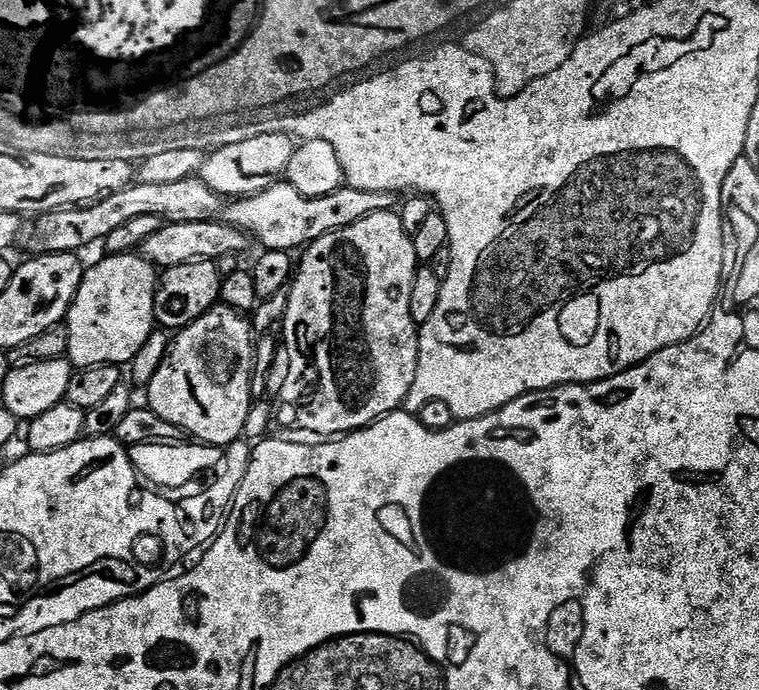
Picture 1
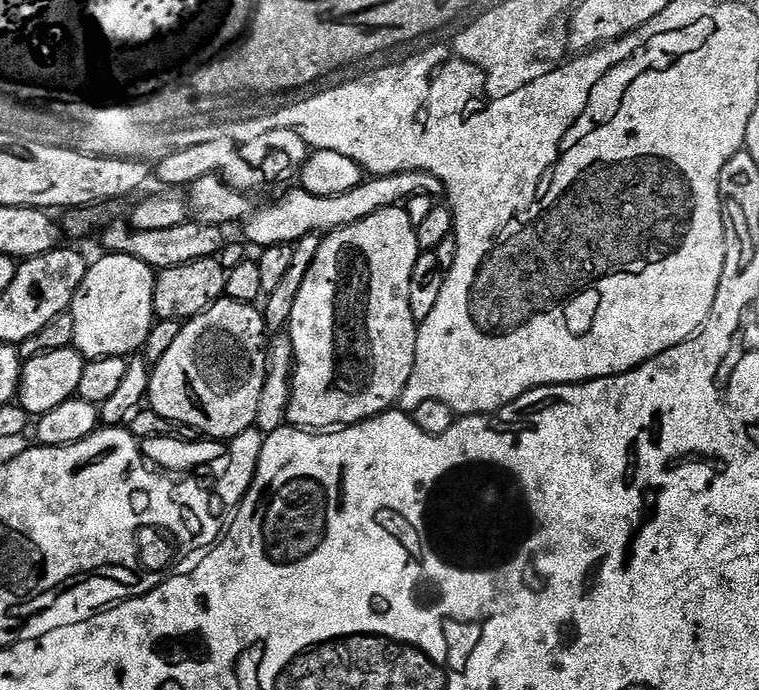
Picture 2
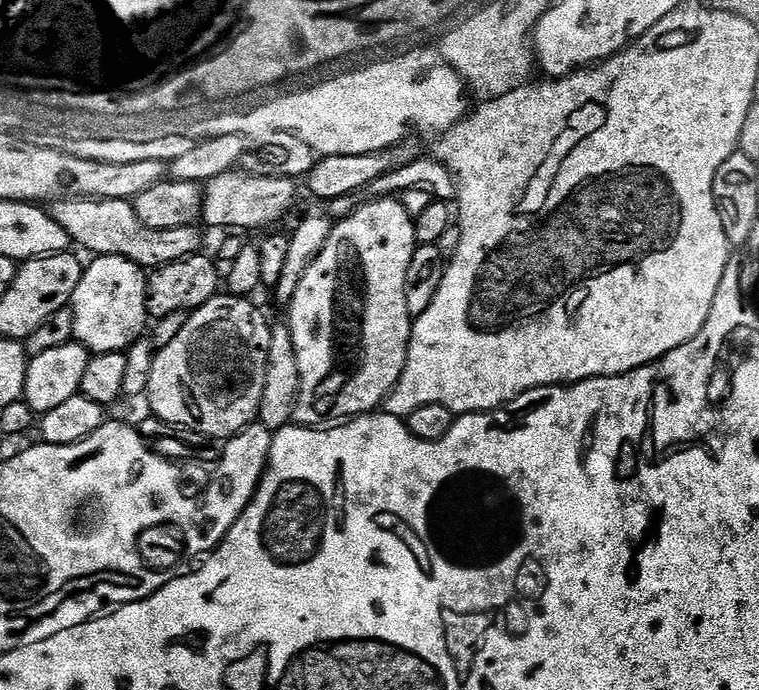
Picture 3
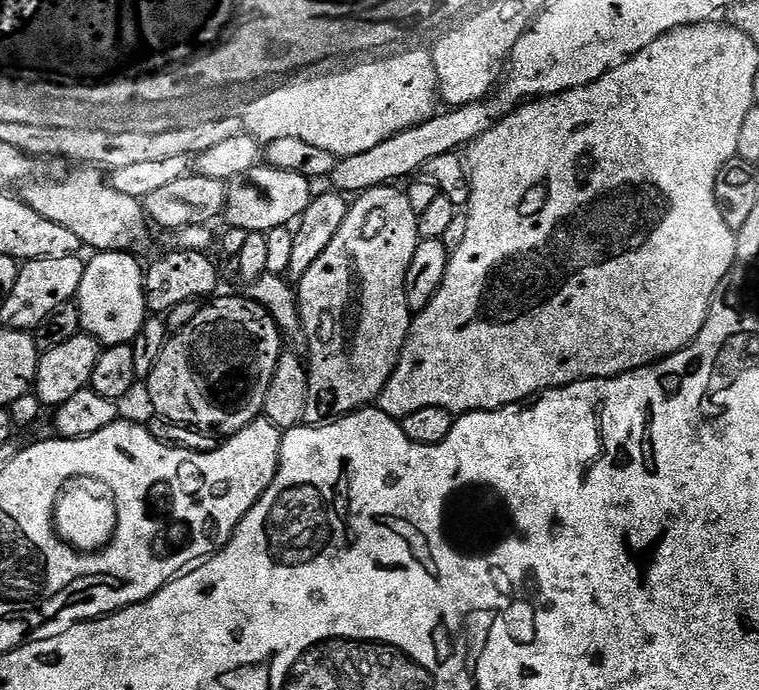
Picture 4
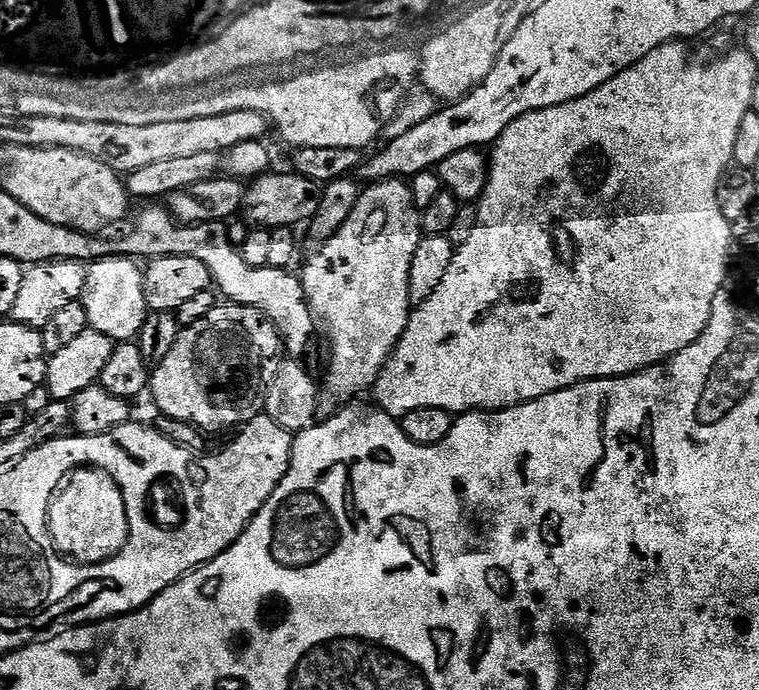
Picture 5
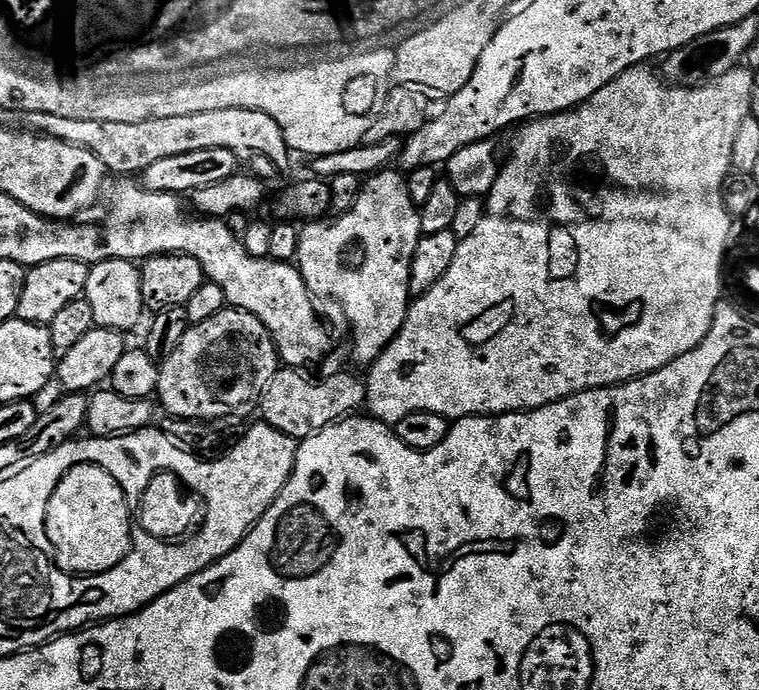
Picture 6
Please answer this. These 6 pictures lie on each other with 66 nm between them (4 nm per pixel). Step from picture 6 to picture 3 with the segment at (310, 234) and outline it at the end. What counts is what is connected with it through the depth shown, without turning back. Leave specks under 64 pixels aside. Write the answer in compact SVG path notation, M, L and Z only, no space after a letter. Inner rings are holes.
M372 198L361 203L356 211L343 217L333 227L329 240L321 252L313 258L311 266L306 270L305 276L298 285L297 293L294 294L292 302L287 305L286 323L292 332L293 349L297 354L298 374L300 375L300 393L297 394L294 417L297 425L306 428L320 428L331 425L333 422L344 422L354 416L375 412L388 399L389 394L395 389L396 383L400 381L402 370L406 366L408 343L412 337L412 325L414 323L414 317L410 314L410 310L406 310L406 270L410 270L410 258L414 258L418 239L416 240L416 224L412 221L411 214L408 213L411 211L401 204L399 199L388 199Z

